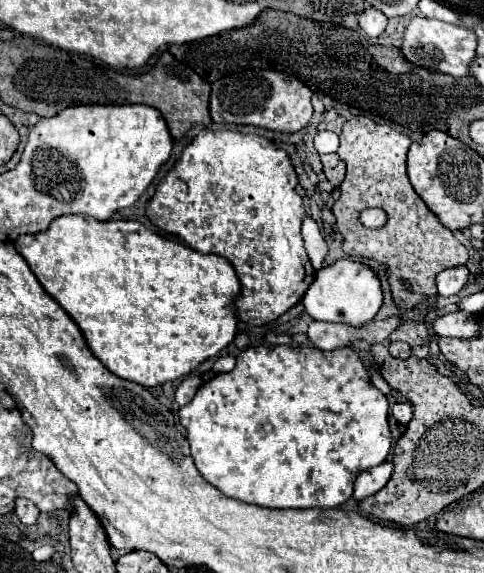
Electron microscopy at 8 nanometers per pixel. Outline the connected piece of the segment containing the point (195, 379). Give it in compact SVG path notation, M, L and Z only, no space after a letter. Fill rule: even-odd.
M189 375L189 377L185 377L183 383L181 383L181 385L177 387L177 391L175 391L175 401L177 401L179 405L189 403L189 401L193 399L193 395L197 393L199 385L201 385L201 375Z

